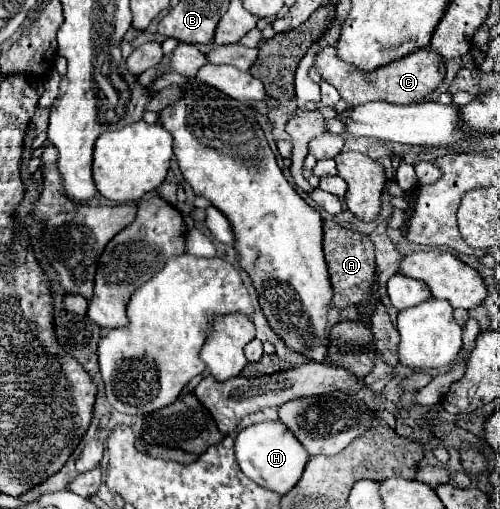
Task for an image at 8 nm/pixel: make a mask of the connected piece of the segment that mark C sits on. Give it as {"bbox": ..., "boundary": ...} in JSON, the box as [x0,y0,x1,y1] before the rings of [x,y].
{"bbox":[314,45,446,107],"boundary":[[[328,45],[316,55],[314,69],[322,77],[322,81],[328,81],[330,85],[334,85],[338,89],[338,93],[350,107],[358,105],[358,103],[362,105],[368,101],[390,101],[390,103],[398,103],[398,105],[420,103],[420,101],[424,101],[426,95],[436,91],[440,81],[446,77],[444,59],[438,53],[434,53],[432,49],[414,51],[412,55],[406,55],[394,63],[388,63],[372,73],[362,73],[356,67],[342,63],[340,57],[336,55],[336,47]]]}

